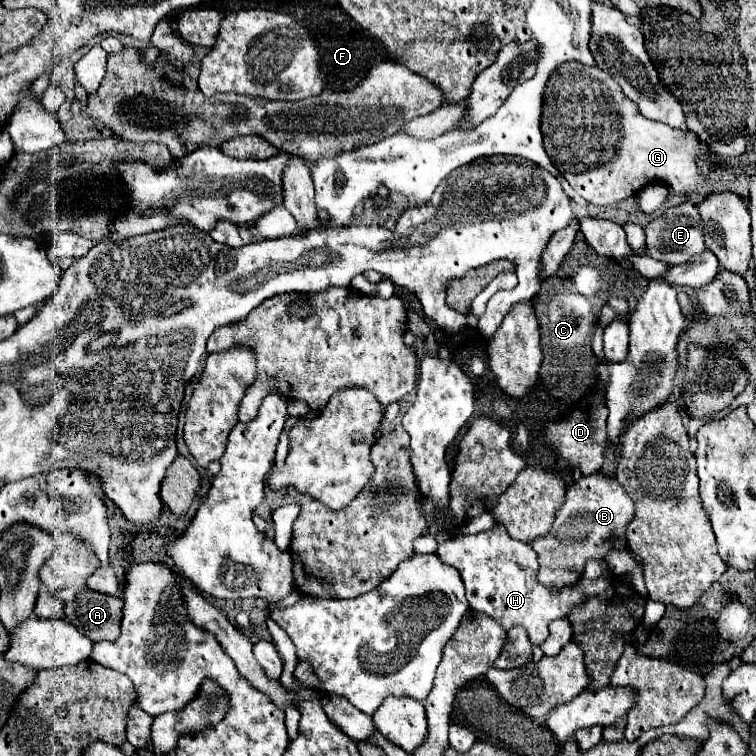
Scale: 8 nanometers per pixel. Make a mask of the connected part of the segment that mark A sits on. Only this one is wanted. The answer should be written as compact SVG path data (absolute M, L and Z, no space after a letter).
M83 589L81 593L77 593L77 597L73 601L65 603L65 619L95 643L97 641L115 641L119 637L119 627L121 627L121 609L123 609L121 597L109 597L105 593Z

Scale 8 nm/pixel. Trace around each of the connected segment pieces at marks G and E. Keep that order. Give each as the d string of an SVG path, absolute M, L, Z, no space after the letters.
M567 61L565 65L559 65L553 73L551 73L551 79L549 79L549 83L547 83L547 89L545 89L545 113L543 113L543 117L541 117L541 131L545 133L545 151L549 153L549 157L553 159L553 165L559 169L559 173L567 179L567 183L587 201L587 203L591 203L591 205L595 205L595 207L605 207L605 205L613 205L613 203L617 203L617 201L623 201L623 199L627 199L627 197L633 197L633 195L637 195L645 185L649 185L649 183L665 183L669 189L673 189L673 193L677 193L677 195L685 195L685 193L689 193L689 191L693 191L693 193L699 193L699 195L703 195L703 197L707 197L711 191L727 191L727 187L733 183L733 179L735 179L735 175L733 175L733 169L731 167L723 167L723 169L719 169L719 165L713 165L711 167L711 171L707 173L707 175L703 175L699 169L697 169L697 157L701 155L701 149L707 149L691 131L687 131L687 129L669 129L665 123L657 123L657 121L651 121L651 119L647 119L647 117L643 117L641 113L639 113L639 109L637 109L637 105L633 103L633 101L629 101L629 97L625 97L623 95L623 91L621 91L621 87L609 77L609 75L605 75L605 71L601 71L601 69L597 69L597 67L589 67L589 65L581 65L579 61Z
M689 201L665 209L663 215L653 217L643 229L645 229L645 249L647 249L647 253L649 253L653 259L659 259L659 261L663 261L663 263L669 263L669 265L685 263L685 261L689 261L695 253L705 251L703 231L701 231L697 207L695 207L693 203L689 203Z

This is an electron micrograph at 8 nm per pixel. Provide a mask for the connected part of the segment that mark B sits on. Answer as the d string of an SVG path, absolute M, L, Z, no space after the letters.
M603 473L581 477L567 489L565 501L557 511L551 531L529 543L539 559L537 581L541 581L541 585L547 589L561 591L565 585L573 585L583 575L587 559L603 559L611 549L627 549L625 529L633 515L633 501L613 477Z

